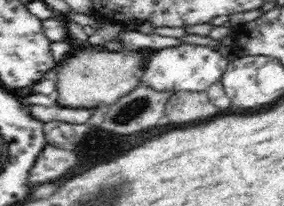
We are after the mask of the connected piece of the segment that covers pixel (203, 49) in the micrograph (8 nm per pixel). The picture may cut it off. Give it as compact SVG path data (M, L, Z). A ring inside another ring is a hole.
M183 44L177 47L167 47L152 50L148 62L140 75L141 85L148 85L157 91L206 91L206 89L221 79L227 59L209 46Z

